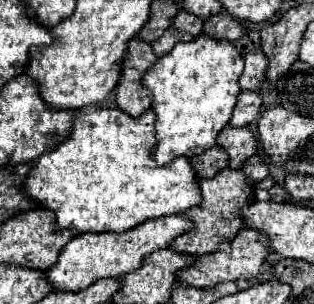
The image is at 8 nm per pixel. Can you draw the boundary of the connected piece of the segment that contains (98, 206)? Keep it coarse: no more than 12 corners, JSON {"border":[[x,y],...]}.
{"border":[[80,109],[26,193],[62,229],[124,233],[202,201],[154,161],[154,111]]}

